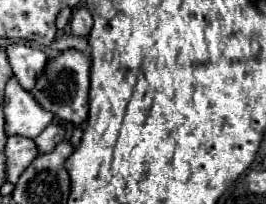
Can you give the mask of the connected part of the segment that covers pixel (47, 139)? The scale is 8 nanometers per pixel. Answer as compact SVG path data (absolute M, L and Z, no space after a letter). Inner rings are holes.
M51 123L39 137L33 139L35 145L37 145L39 155L43 155L43 153L51 153L51 149L55 149L55 145L57 145L59 141L63 141L63 135L65 135L63 125L59 125L59 123Z

